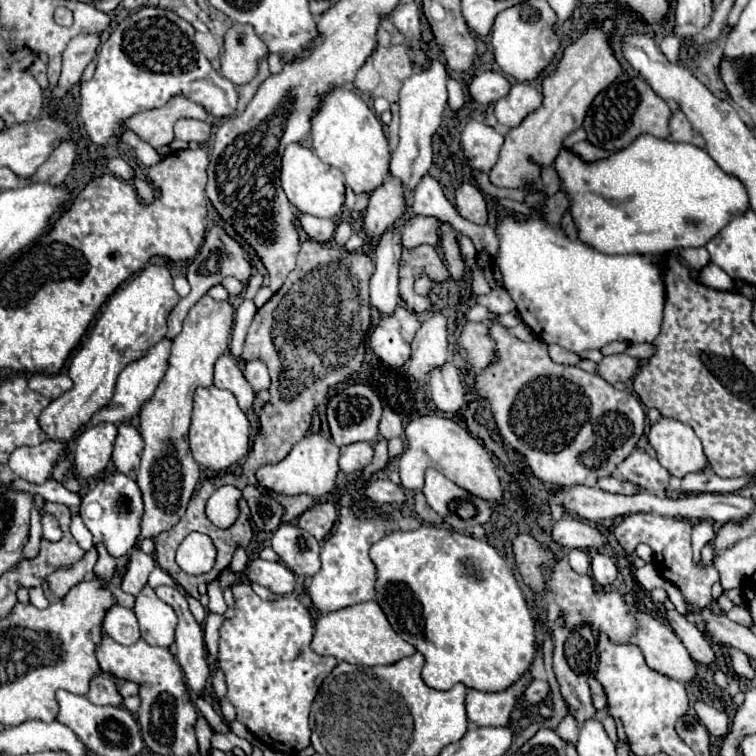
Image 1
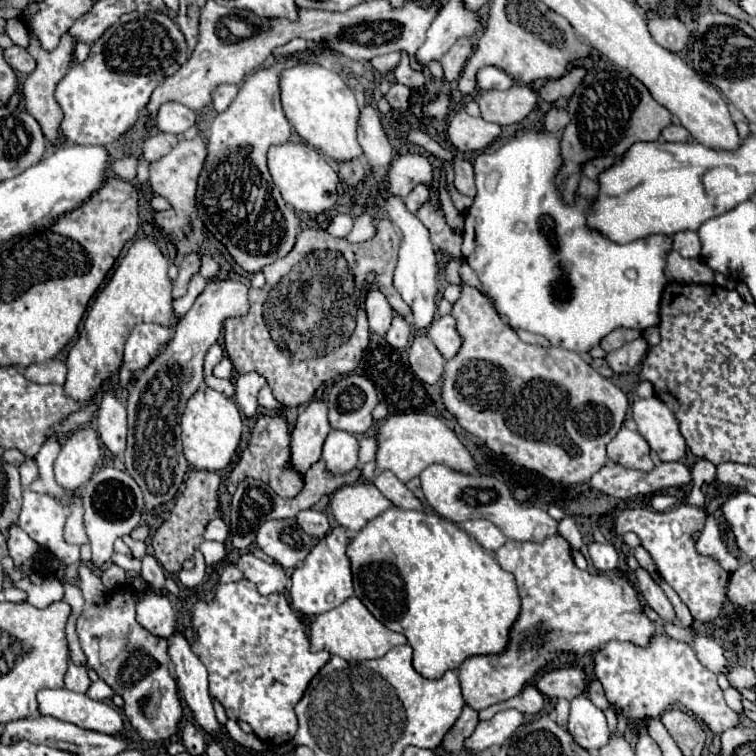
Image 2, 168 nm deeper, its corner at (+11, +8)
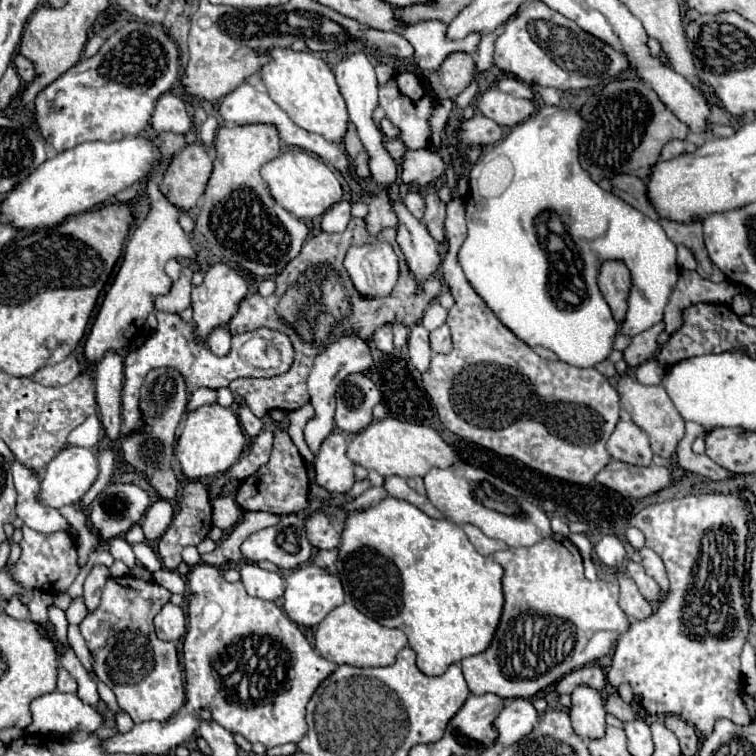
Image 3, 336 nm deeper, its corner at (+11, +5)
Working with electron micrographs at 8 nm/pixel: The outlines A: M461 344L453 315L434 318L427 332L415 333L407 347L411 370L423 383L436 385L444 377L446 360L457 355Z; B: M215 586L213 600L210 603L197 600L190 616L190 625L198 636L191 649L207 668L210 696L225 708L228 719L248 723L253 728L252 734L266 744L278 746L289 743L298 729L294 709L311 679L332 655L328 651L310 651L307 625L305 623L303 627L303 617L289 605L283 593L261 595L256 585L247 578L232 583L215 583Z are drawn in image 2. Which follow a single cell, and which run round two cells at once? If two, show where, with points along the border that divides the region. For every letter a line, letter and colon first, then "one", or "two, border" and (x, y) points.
A: two, border (426, 332), (434, 346), (446, 359)
B: one

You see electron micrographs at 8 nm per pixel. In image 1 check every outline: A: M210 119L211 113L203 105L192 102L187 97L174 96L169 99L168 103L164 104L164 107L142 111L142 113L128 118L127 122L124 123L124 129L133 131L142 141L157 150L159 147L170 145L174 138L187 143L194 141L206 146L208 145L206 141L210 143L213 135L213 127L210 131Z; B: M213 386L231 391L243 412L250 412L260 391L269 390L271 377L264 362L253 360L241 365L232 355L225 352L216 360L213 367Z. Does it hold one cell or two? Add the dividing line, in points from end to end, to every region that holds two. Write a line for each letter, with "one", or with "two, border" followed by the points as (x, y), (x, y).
A: two, border (209, 121), (191, 117), (179, 118), (172, 127), (175, 137)
B: two, border (241, 364), (243, 377), (256, 396)

